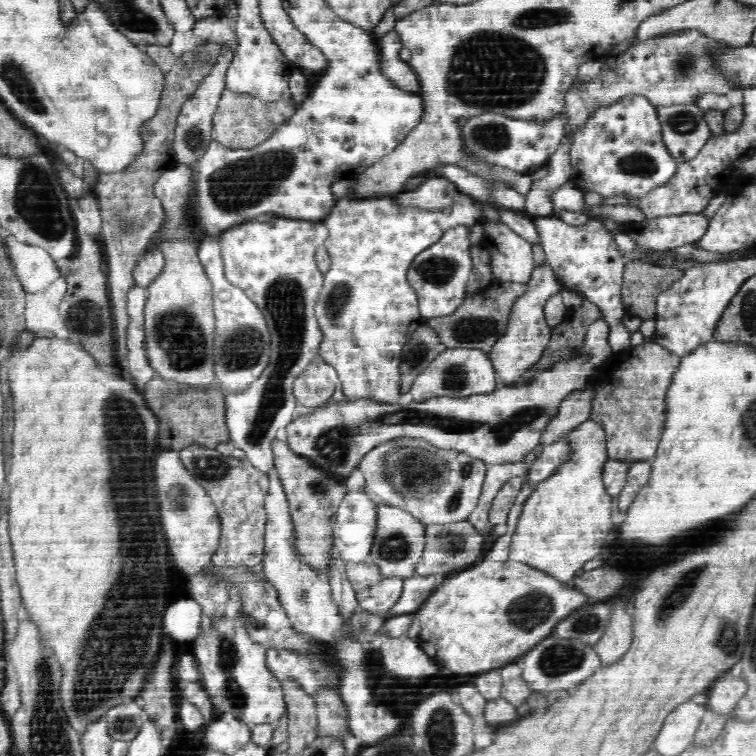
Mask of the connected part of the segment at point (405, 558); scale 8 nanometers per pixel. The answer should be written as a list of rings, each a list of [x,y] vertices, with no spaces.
[[[386,503],[376,504],[378,521],[375,528],[374,544],[372,544],[369,558],[380,566],[382,575],[397,575],[398,578],[410,578],[416,570],[416,564],[422,556],[426,533],[425,526],[412,514],[398,507]]]

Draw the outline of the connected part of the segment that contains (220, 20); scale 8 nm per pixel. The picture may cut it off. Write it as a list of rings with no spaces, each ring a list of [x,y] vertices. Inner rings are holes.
[[[225,16],[197,20],[193,32],[202,42],[215,42],[230,47],[232,51],[236,50],[235,21]]]

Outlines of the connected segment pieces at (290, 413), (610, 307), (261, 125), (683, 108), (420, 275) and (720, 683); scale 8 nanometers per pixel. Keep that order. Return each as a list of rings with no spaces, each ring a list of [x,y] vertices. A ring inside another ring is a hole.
[[[270,218],[251,219],[224,230],[218,241],[221,246],[221,257],[224,258],[223,267],[226,280],[241,288],[250,300],[261,310],[269,333],[271,334],[270,362],[262,374],[246,391],[226,394],[226,427],[228,427],[230,441],[246,453],[246,460],[267,473],[275,466],[273,461],[273,440],[279,428],[286,428],[294,421],[296,399],[294,399],[294,382],[299,374],[319,357],[319,346],[323,339],[323,332],[315,317],[316,303],[324,288],[325,274],[317,267],[316,250],[325,244],[329,236],[328,227],[323,221],[308,221],[302,219],[276,218],[274,222],[262,222]]]
[[[558,215],[530,216],[528,219],[537,228],[541,244],[545,252],[545,262],[548,262],[560,279],[564,290],[578,292],[584,299],[596,303],[601,309],[601,319],[610,325],[609,343],[614,353],[630,348],[631,332],[622,325],[625,308],[622,305],[624,257],[620,255],[614,237],[603,224],[595,218],[589,219],[584,226],[570,226]]]
[[[224,90],[220,94],[218,108],[212,118],[212,139],[218,141],[226,148],[251,148],[258,146],[260,142],[270,138],[280,124],[286,122],[295,113],[296,106],[293,106],[291,99],[288,101],[266,102],[252,95]]]
[[[674,103],[656,107],[662,121],[662,140],[666,149],[679,162],[694,158],[710,140],[711,130],[698,105]]]
[[[467,226],[448,228],[438,242],[422,250],[412,260],[407,274],[408,282],[417,292],[419,311],[425,320],[452,314],[458,310],[458,306],[462,306],[466,298],[466,286],[472,283],[473,275],[470,233],[471,228]]]
[[[722,676],[716,680],[716,684],[710,690],[709,701],[706,707],[716,714],[728,714],[731,716],[738,700],[746,692],[746,682],[736,676]]]

